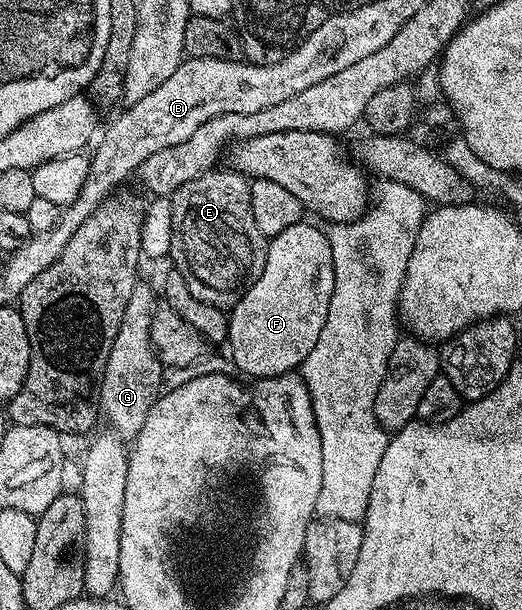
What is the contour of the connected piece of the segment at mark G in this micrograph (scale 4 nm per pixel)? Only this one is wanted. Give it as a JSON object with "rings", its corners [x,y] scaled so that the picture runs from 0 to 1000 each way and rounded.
{"rings":[[[276,459],[262,461],[249,493],[234,515],[232,536],[211,570],[211,585],[203,597],[192,631],[192,670],[199,689],[213,697],[213,707],[241,725],[259,723],[272,697],[280,692],[287,669],[305,652],[312,634],[312,605],[287,557],[287,534],[303,500],[299,485],[287,467]]]}

